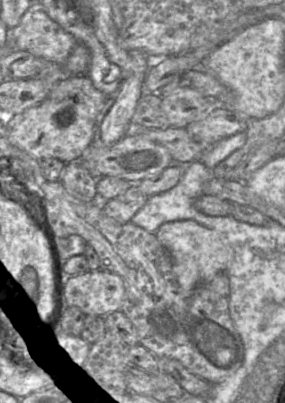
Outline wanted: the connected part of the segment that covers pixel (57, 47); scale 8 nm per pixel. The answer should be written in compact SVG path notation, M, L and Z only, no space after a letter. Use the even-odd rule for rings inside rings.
M40 1L31 2L19 24L8 30L8 45L13 50L26 51L56 64L63 64L77 44L70 33L48 16Z

